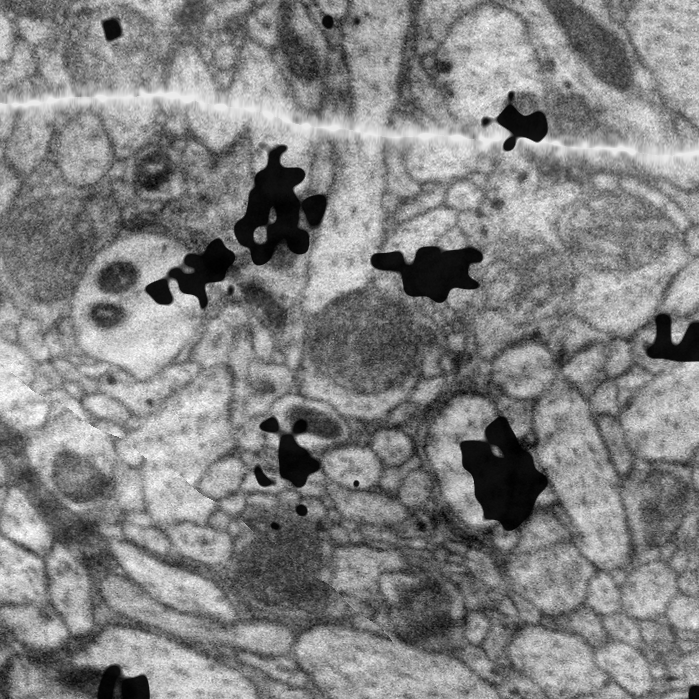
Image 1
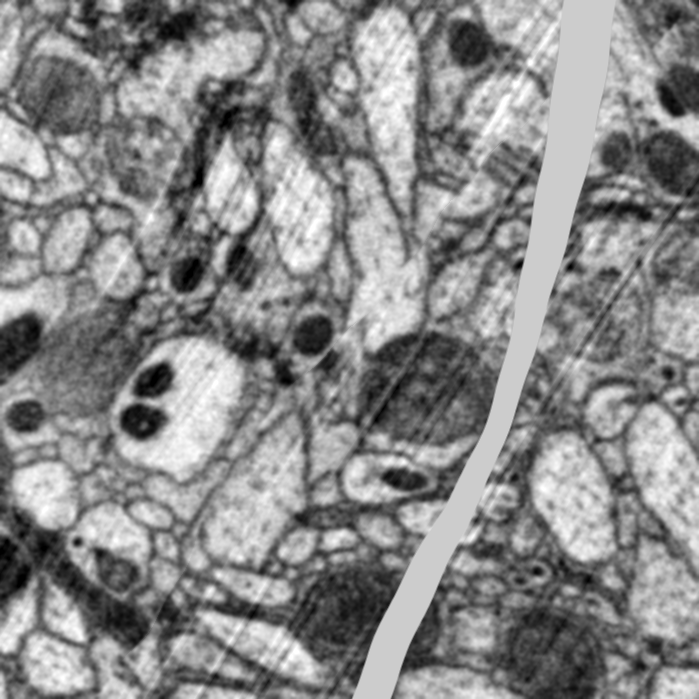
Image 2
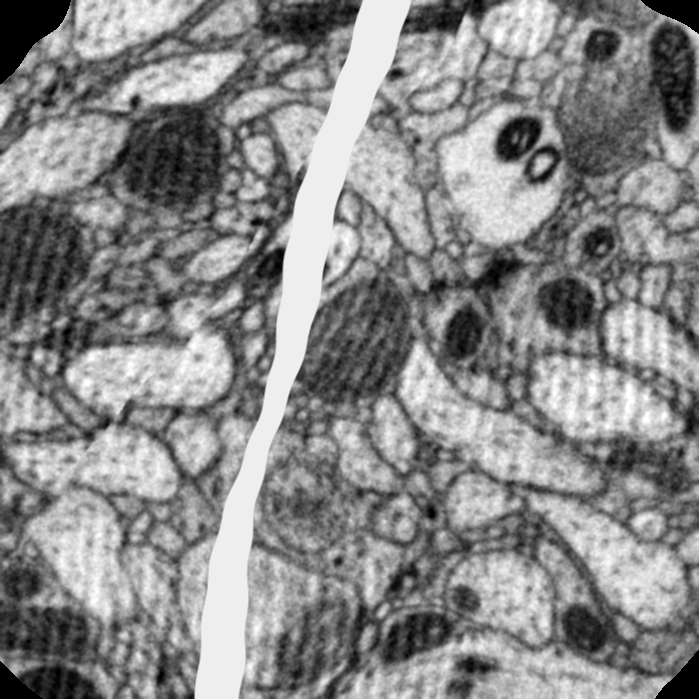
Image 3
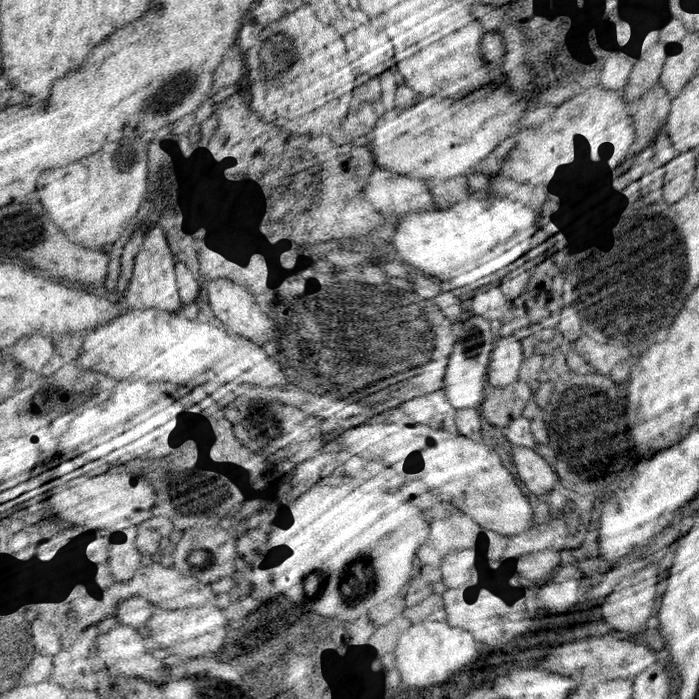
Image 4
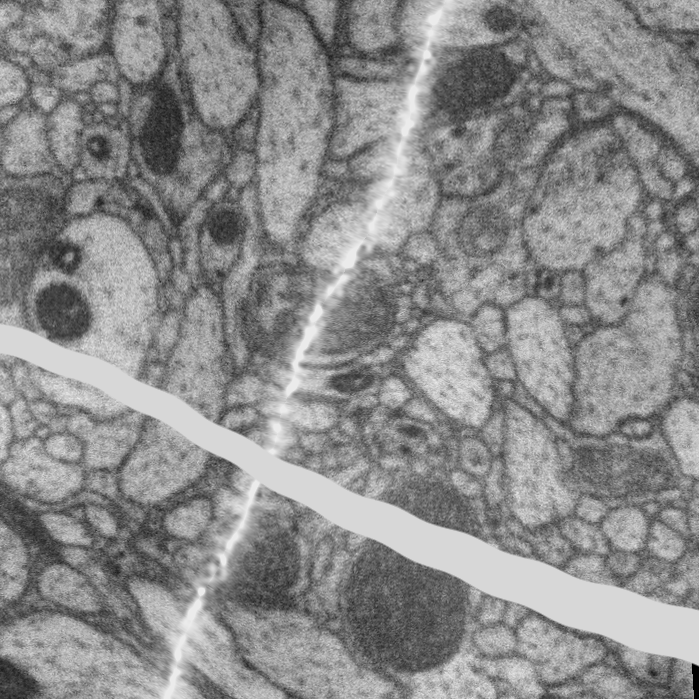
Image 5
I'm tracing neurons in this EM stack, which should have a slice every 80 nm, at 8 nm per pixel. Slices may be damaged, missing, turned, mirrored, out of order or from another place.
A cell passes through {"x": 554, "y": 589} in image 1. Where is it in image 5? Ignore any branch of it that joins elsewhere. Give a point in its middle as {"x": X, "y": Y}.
{"x": 538, "y": 487}

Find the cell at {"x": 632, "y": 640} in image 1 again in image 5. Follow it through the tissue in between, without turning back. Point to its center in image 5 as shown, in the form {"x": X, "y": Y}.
{"x": 587, "y": 538}

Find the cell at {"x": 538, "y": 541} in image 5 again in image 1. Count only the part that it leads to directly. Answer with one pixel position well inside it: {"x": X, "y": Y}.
{"x": 584, "y": 621}

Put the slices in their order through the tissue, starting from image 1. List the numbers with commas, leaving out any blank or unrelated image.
1, 2, 3, 4, 5

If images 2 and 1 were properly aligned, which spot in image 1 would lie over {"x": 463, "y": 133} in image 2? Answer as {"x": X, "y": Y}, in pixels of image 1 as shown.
{"x": 443, "y": 67}

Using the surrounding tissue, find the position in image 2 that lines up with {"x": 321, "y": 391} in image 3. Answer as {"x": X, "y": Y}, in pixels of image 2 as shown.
{"x": 481, "y": 368}

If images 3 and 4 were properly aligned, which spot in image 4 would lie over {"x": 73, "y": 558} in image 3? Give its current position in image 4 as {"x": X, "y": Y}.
{"x": 417, "y": 6}

